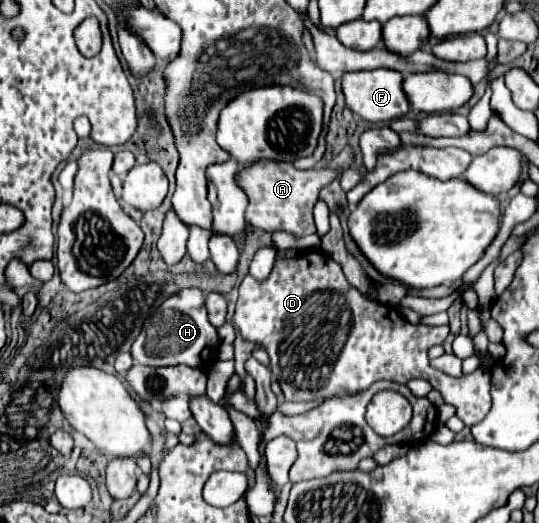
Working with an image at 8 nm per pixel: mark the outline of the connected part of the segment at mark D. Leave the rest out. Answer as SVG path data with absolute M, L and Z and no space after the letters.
M310 250L296 258L288 258L286 264L274 264L266 280L256 280L250 274L240 284L240 298L232 324L240 330L244 340L256 342L266 348L270 356L272 374L278 380L286 400L312 400L320 396L334 396L340 392L368 390L378 380L392 380L406 384L412 378L424 378L436 388L446 404L456 406L456 414L466 426L478 424L490 410L490 372L476 368L474 374L462 374L460 378L448 376L428 362L428 348L442 344L448 334L448 326L424 326L410 324L400 318L396 306L384 306L374 298L366 298L352 284L348 284L340 264L328 254L322 258L322 250Z

